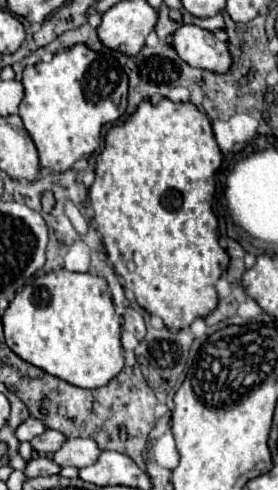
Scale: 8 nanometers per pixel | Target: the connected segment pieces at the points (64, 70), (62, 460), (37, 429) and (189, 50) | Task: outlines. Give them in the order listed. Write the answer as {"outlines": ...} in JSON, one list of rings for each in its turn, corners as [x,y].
{"outlines":[[[[84,44],[54,54],[50,62],[26,66],[22,84],[26,94],[20,118],[38,148],[40,168],[52,172],[70,170],[76,160],[92,156],[100,146],[102,126],[120,118],[120,104],[128,92],[128,76],[110,50],[92,52]]],[[[68,438],[64,442],[64,446],[60,450],[56,450],[52,460],[58,466],[84,468],[84,466],[90,466],[92,462],[96,462],[98,454],[100,454],[100,448],[96,446],[94,440],[90,440],[90,438]]],[[[26,418],[18,428],[16,428],[16,438],[18,438],[18,442],[28,442],[28,440],[32,440],[34,436],[38,436],[38,434],[42,434],[46,428],[44,428],[44,424],[40,422],[40,420],[36,420],[36,418]]],[[[180,26],[172,38],[174,50],[186,64],[202,70],[212,70],[216,74],[228,72],[230,52],[224,42],[214,38],[212,32],[200,26]]]]}

